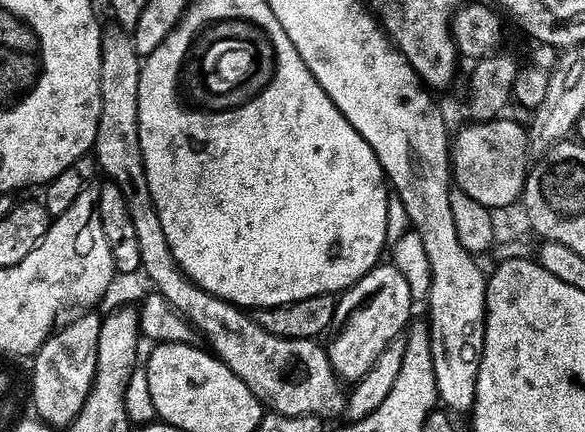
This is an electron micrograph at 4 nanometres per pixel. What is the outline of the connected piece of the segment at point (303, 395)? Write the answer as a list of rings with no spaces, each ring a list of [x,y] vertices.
[[[111,26],[101,36],[101,70],[99,71],[99,89],[101,90],[101,118],[97,122],[97,134],[93,155],[98,171],[103,172],[110,183],[125,194],[125,206],[129,206],[129,218],[133,218],[133,226],[137,230],[137,243],[141,253],[141,272],[151,279],[150,287],[163,295],[168,303],[181,313],[191,323],[192,328],[200,337],[203,336],[206,347],[219,357],[221,363],[229,366],[245,386],[249,386],[252,394],[258,398],[264,409],[276,412],[282,416],[339,416],[345,403],[345,384],[333,370],[327,357],[327,349],[315,340],[290,340],[277,334],[269,334],[244,309],[237,308],[228,300],[222,300],[198,288],[179,268],[173,258],[169,242],[165,242],[165,230],[161,230],[161,218],[155,209],[155,203],[149,190],[149,178],[145,174],[143,151],[139,141],[139,70],[141,57],[135,52],[135,41],[124,29]]]

